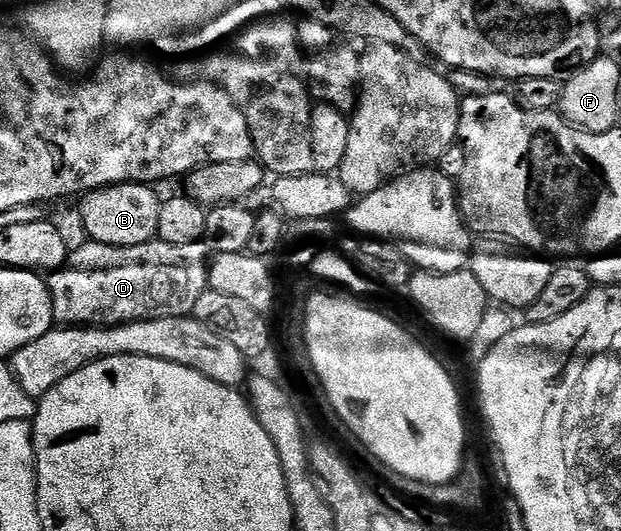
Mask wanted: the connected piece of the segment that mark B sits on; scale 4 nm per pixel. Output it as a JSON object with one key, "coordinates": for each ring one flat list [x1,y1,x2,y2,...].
{"coordinates":[[125,181,119,185,104,185,100,189,91,189,81,198,82,206,78,213,82,216,82,225,86,228,86,237,96,243,112,247,136,247,158,237,160,207,157,188,141,181]]}

